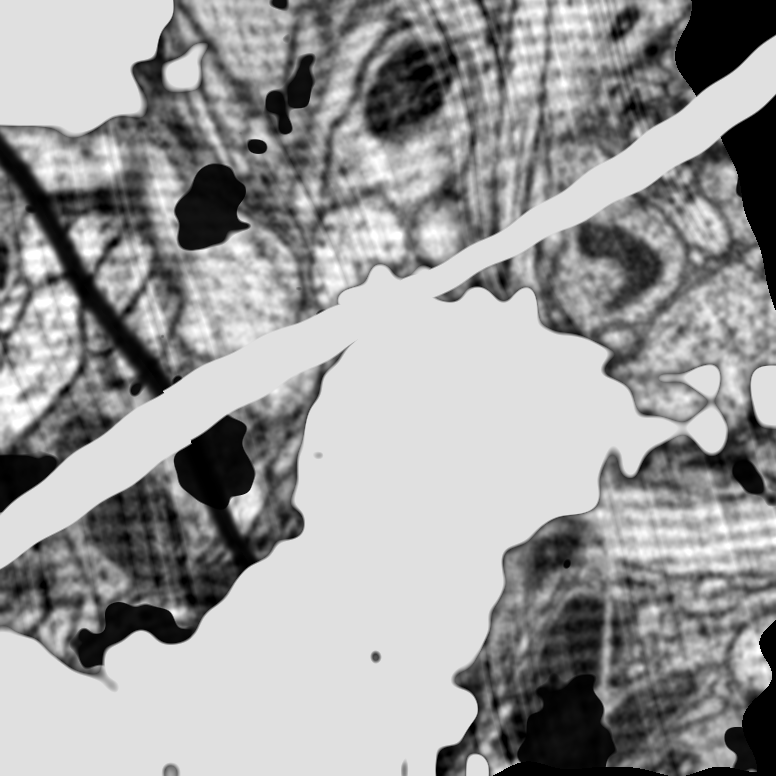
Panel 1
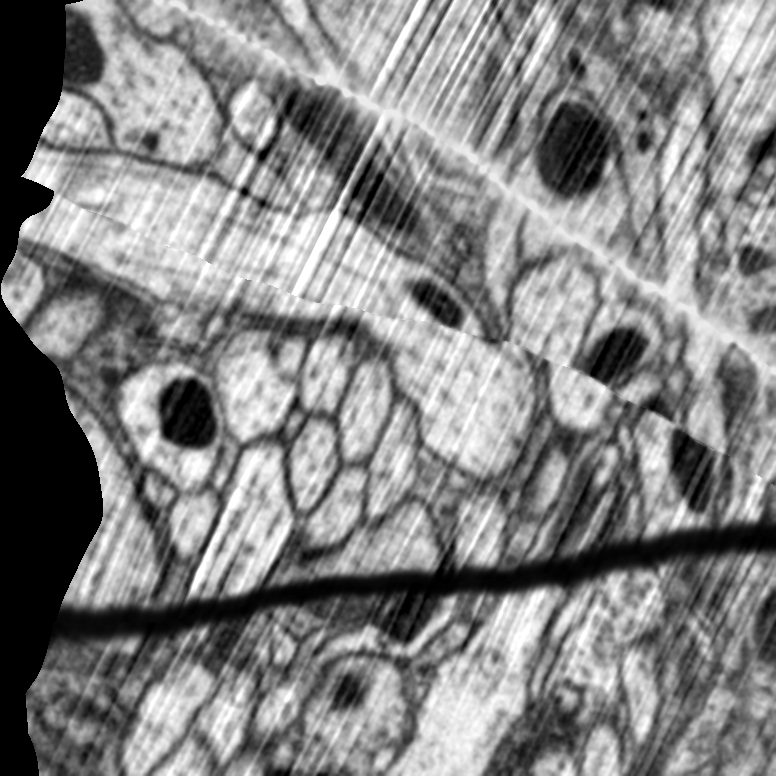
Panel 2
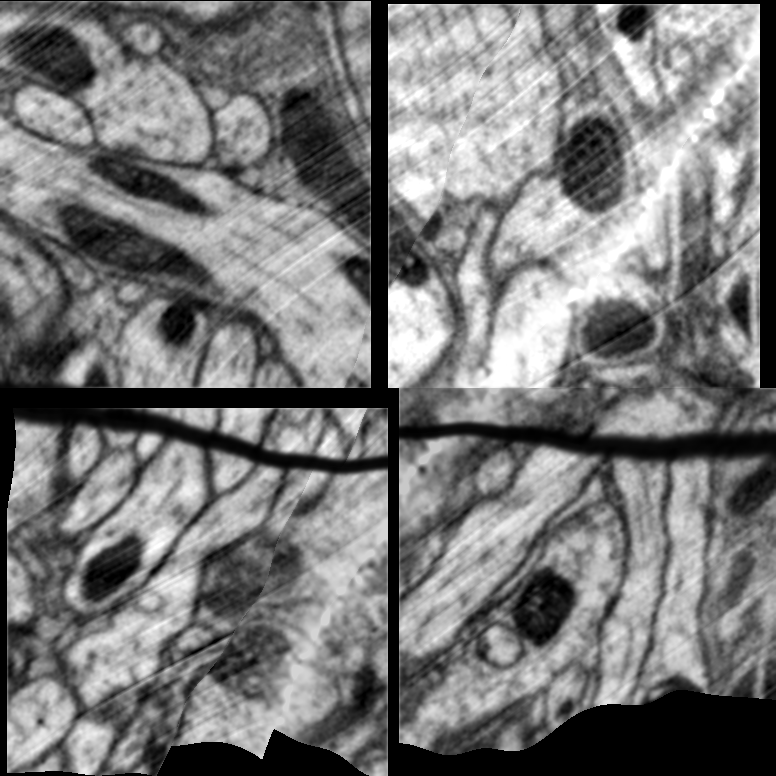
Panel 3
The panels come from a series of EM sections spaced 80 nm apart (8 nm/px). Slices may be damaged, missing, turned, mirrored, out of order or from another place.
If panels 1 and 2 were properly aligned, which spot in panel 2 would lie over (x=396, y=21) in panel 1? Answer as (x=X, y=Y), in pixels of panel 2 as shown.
(x=562, y=69)

